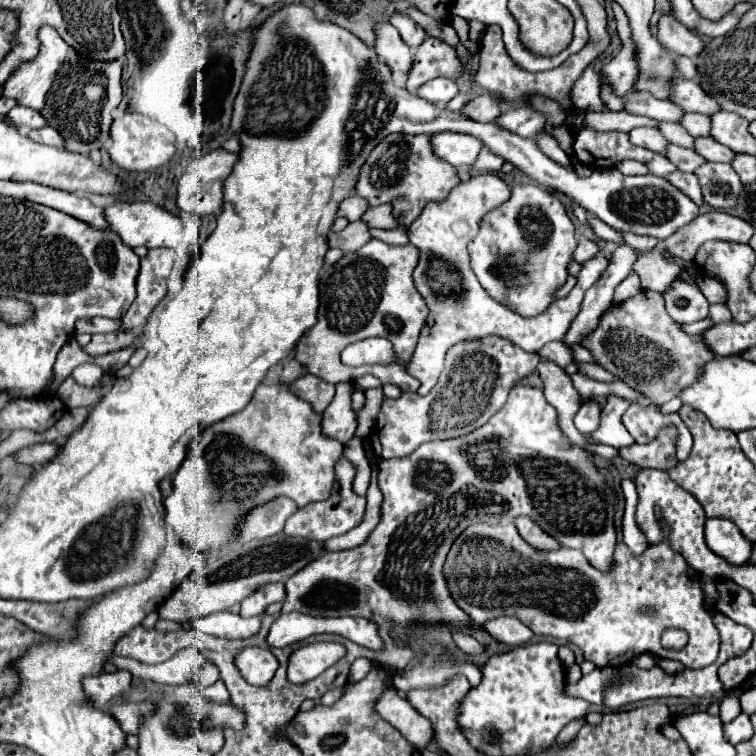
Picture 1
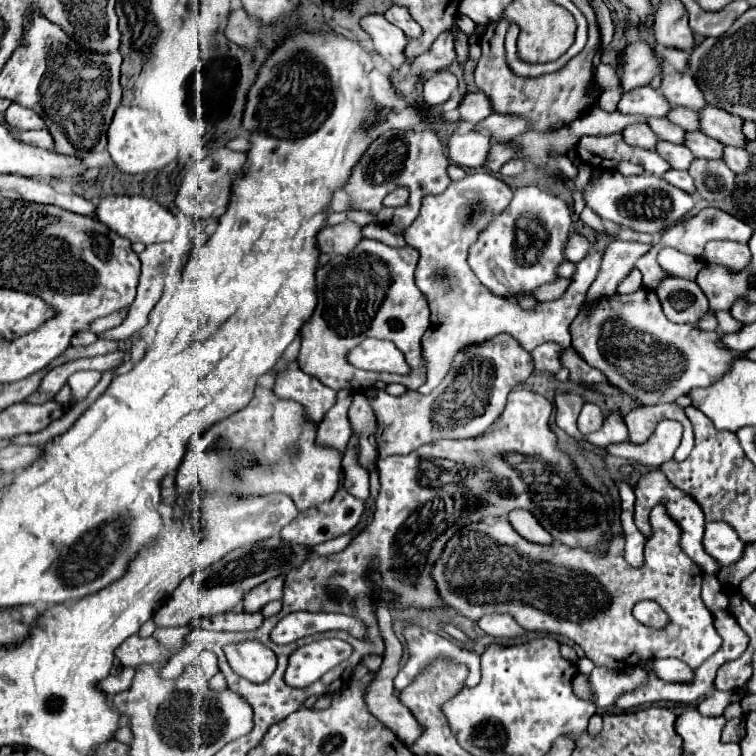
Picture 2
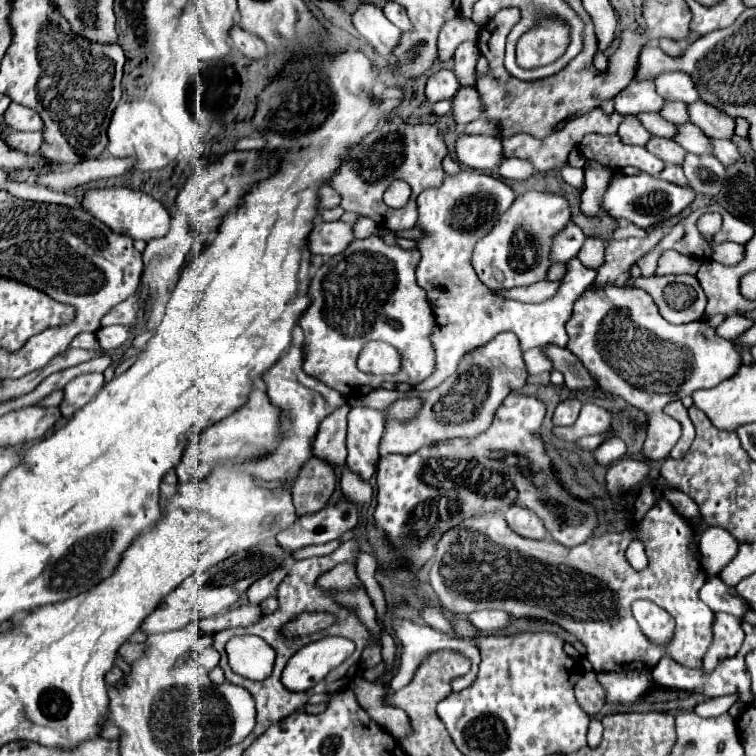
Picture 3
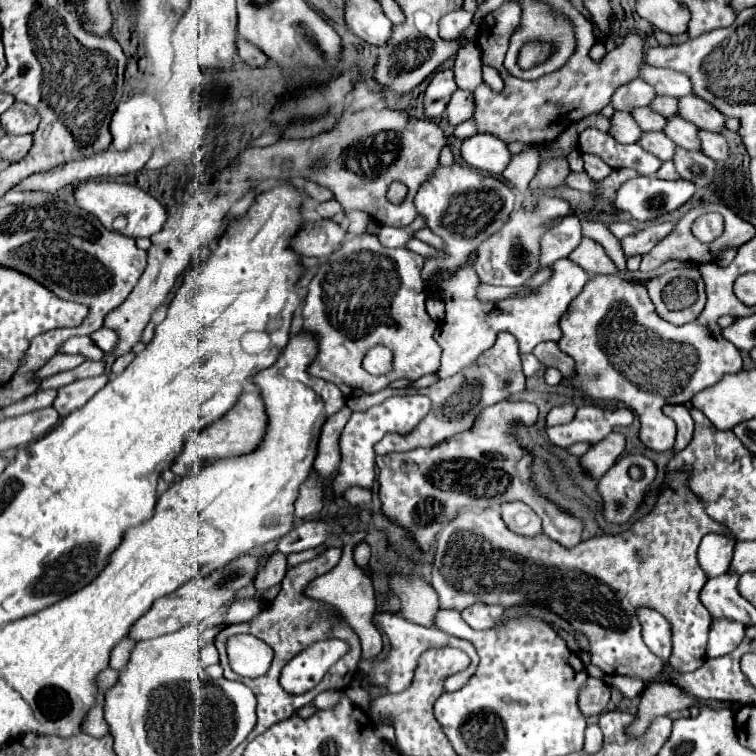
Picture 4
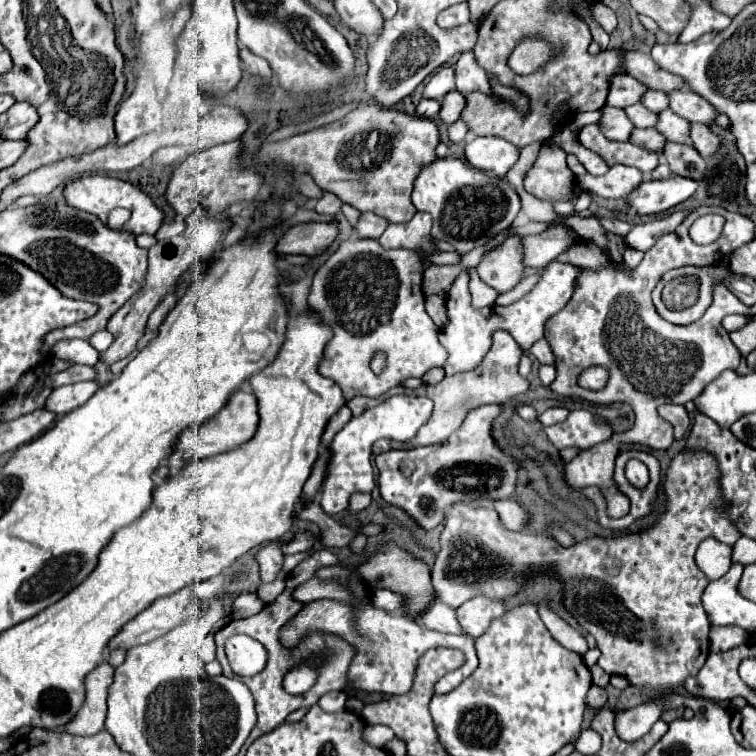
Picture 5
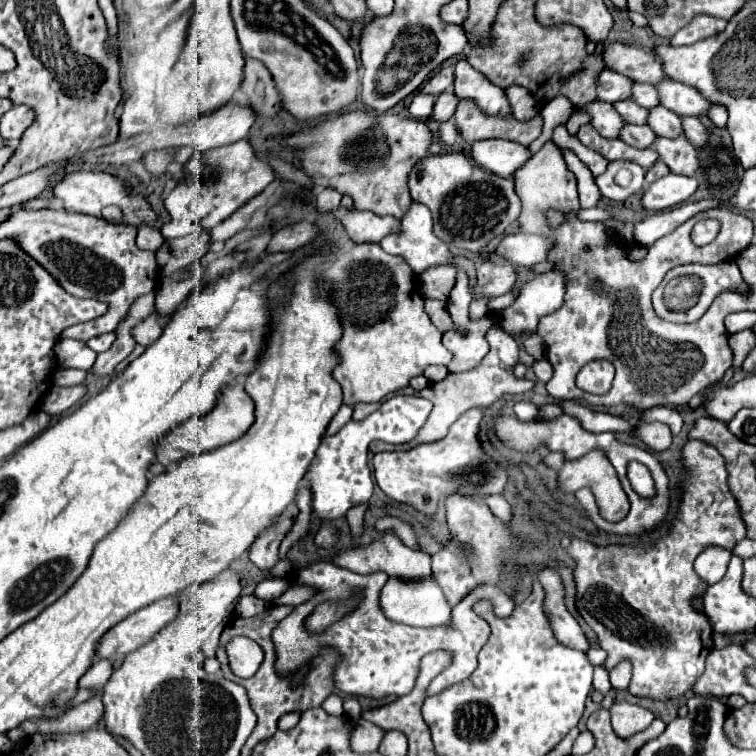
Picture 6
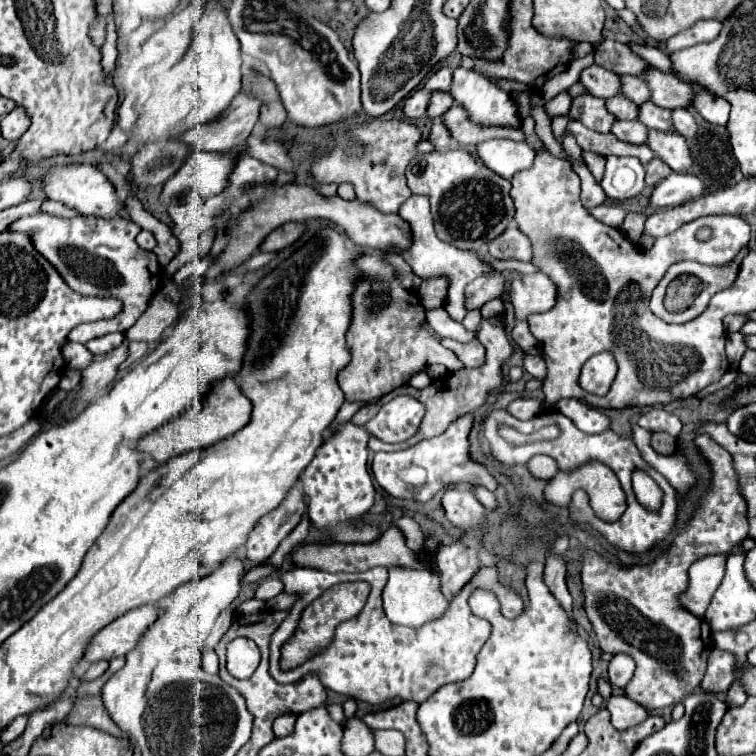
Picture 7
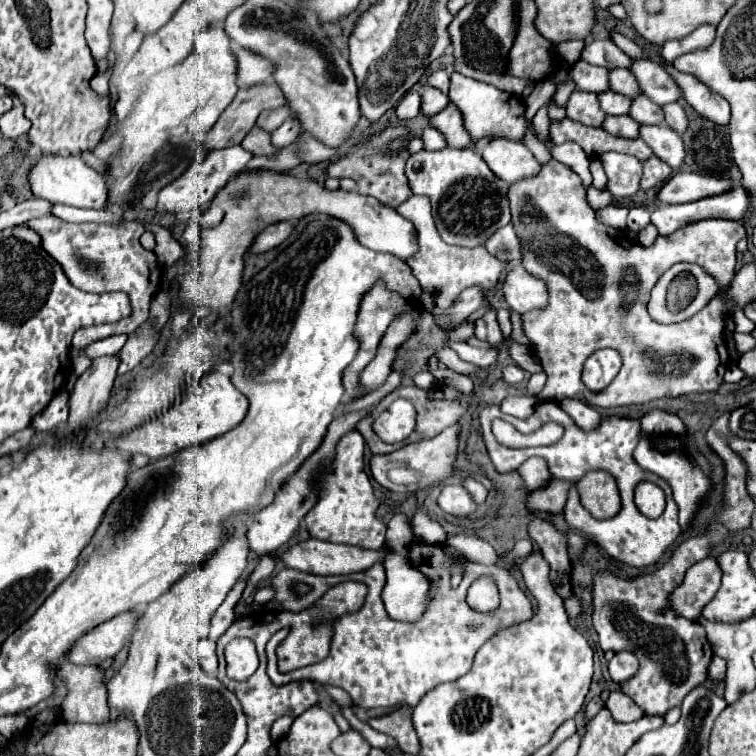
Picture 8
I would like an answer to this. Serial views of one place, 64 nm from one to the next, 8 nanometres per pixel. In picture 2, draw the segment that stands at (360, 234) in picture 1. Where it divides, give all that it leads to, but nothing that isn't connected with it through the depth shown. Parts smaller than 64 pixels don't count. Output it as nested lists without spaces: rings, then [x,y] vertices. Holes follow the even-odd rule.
[[[342,222],[336,226],[322,226],[316,234],[316,246],[322,254],[344,254],[350,252],[358,242],[360,226],[354,222]]]

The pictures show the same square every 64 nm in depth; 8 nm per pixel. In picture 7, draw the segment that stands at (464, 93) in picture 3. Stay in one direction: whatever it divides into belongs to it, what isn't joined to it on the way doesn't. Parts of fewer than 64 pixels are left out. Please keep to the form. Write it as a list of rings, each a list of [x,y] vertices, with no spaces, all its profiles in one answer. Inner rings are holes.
[[[436,90],[436,92],[430,94],[430,104],[426,108],[426,116],[440,118],[452,104],[454,104],[454,100],[452,100],[452,96],[448,92],[438,92]]]

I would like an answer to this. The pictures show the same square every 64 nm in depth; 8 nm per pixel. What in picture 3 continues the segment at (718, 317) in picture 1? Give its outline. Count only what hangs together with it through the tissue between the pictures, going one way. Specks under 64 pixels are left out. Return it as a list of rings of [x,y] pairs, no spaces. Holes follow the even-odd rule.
[[[736,314],[736,316],[728,316],[728,318],[716,328],[716,332],[718,332],[722,338],[734,342],[734,340],[738,340],[738,338],[742,336],[742,332],[746,332],[752,324],[754,324],[752,318],[746,318],[746,316]]]

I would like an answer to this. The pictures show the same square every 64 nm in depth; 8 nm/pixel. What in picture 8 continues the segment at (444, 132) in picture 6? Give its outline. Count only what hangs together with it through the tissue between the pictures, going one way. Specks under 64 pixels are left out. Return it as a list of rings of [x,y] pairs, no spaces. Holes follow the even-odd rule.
[[[426,128],[422,132],[422,142],[424,142],[424,150],[434,150],[434,148],[444,148],[446,146],[444,138],[434,128]]]

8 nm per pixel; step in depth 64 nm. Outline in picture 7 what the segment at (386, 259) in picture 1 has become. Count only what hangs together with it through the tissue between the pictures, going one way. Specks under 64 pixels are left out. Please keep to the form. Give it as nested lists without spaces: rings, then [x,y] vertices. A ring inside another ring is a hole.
[[[372,250],[372,256],[364,256],[364,260],[360,260],[360,268],[368,272],[368,280],[364,280],[364,284],[360,284],[360,288],[354,292],[352,324],[346,334],[348,346],[352,350],[352,360],[348,368],[338,374],[340,388],[344,390],[348,402],[384,396],[402,386],[410,374],[418,372],[418,368],[430,364],[444,364],[450,372],[460,372],[466,368],[452,350],[446,350],[438,342],[436,336],[420,330],[426,314],[420,306],[418,294],[404,292],[404,288],[396,284],[392,268],[384,268],[376,256],[380,256],[380,252]],[[398,346],[402,352],[406,352],[402,358],[398,358]]]

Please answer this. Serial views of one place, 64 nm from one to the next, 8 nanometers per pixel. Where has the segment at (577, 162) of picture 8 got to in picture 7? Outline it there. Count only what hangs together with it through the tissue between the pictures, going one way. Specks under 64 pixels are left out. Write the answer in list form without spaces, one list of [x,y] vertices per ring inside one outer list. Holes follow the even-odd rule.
[[[566,136],[566,138],[562,140],[562,150],[564,150],[564,154],[568,154],[572,160],[576,160],[576,162],[584,164],[584,158],[582,158],[582,148],[578,146],[573,136]]]

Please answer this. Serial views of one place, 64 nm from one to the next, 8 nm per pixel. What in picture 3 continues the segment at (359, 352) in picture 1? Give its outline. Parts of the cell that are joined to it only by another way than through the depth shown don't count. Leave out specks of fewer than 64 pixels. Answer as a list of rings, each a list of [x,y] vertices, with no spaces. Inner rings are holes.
[[[460,170],[456,176],[444,174],[444,180],[440,186],[436,188],[426,188],[424,192],[420,192],[420,196],[416,198],[418,204],[418,226],[426,232],[426,236],[422,240],[418,240],[418,250],[422,254],[422,260],[418,264],[416,270],[416,278],[418,284],[426,290],[428,298],[432,294],[432,300],[438,302],[438,306],[434,308],[436,314],[436,326],[432,330],[432,344],[436,348],[436,372],[432,372],[432,376],[424,382],[418,384],[418,390],[430,390],[436,384],[444,382],[448,376],[452,376],[460,364],[460,360],[470,354],[472,350],[488,344],[496,334],[500,332],[514,332],[520,340],[520,348],[522,352],[530,350],[530,348],[538,348],[544,344],[556,344],[556,346],[566,346],[568,336],[564,330],[566,320],[572,314],[572,304],[582,296],[582,292],[594,282],[596,272],[582,266],[582,262],[578,258],[572,258],[568,262],[564,262],[566,266],[566,274],[560,280],[560,288],[558,292],[540,302],[540,304],[524,304],[524,302],[516,302],[516,300],[506,300],[506,298],[498,298],[498,296],[490,296],[492,292],[478,280],[478,276],[470,262],[472,258],[472,250],[474,244],[484,238],[484,234],[488,234],[494,224],[498,222],[498,218],[512,206],[514,202],[514,192],[496,176],[492,174],[484,174],[478,170]],[[368,342],[358,356],[358,368],[368,374],[395,374],[400,371],[400,354],[386,342]]]

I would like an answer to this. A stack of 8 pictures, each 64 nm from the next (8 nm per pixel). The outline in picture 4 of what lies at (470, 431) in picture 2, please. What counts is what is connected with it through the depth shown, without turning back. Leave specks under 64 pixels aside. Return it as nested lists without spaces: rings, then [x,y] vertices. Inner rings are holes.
[[[500,332],[496,338],[496,344],[488,352],[484,352],[480,356],[480,362],[472,364],[472,368],[466,368],[464,372],[458,372],[456,376],[438,380],[436,384],[432,384],[428,388],[406,390],[410,394],[428,396],[432,400],[432,410],[416,426],[416,430],[412,434],[408,434],[408,436],[388,434],[374,446],[374,452],[388,454],[388,452],[406,452],[406,450],[414,450],[420,446],[436,446],[436,444],[448,440],[450,436],[468,430],[472,420],[478,416],[478,412],[484,406],[508,400],[512,394],[518,394],[522,390],[526,390],[526,378],[520,370],[520,352],[518,352],[516,338],[508,332]],[[384,388],[376,394],[364,394],[364,396],[354,396],[354,398],[348,398],[346,406],[352,410],[352,412],[362,412],[362,410],[368,410],[372,408],[374,404],[380,404],[384,402],[388,396],[394,396],[394,394],[404,394],[404,390],[394,390],[394,388]]]

